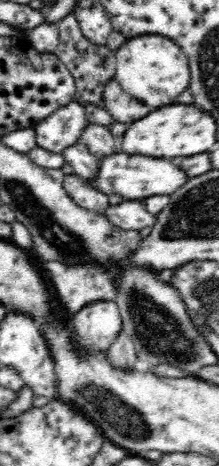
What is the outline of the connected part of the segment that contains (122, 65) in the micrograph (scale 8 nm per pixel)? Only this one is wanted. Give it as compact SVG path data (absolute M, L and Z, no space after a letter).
M146 34L127 39L119 49L115 50L115 55L114 79L128 95L153 110L171 104L183 90L189 88L191 72L187 56L166 36Z

